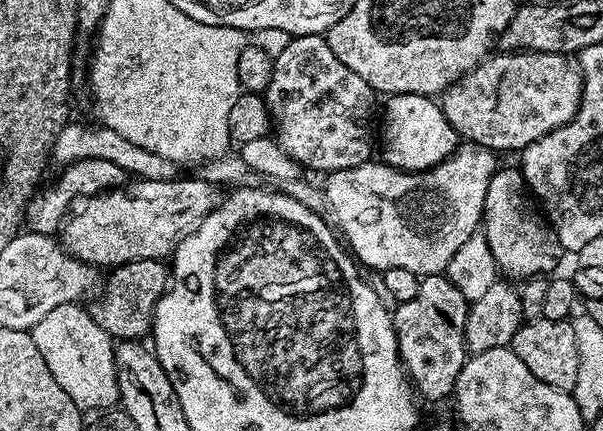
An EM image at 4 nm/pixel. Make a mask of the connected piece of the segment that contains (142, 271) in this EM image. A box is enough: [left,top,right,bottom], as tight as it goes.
[88,259,171,341]

